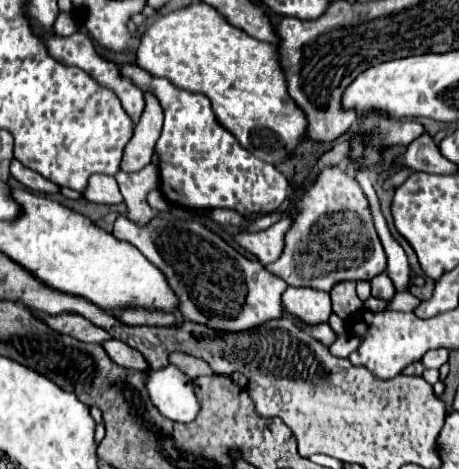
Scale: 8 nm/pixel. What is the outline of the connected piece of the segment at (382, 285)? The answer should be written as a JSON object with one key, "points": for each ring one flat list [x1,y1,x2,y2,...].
{"points":[[383,272,371,280,371,296,387,300,387,302,395,296,395,286,393,286,391,278,387,276,387,272]]}

